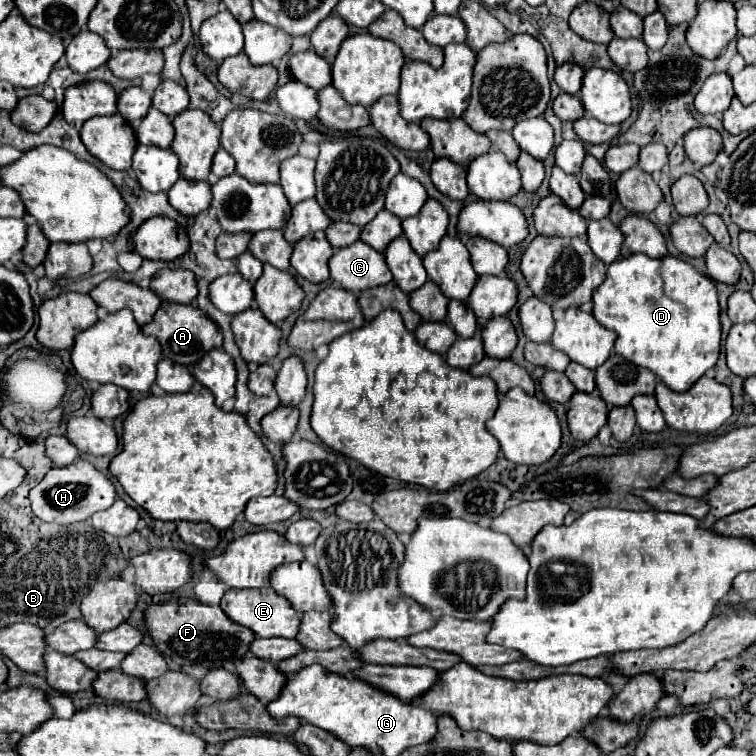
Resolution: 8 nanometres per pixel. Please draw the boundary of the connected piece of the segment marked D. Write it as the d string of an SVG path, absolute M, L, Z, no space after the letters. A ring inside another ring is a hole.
M632 254L616 260L592 300L596 320L618 334L614 350L638 366L648 366L672 390L688 390L718 360L722 326L716 284L680 258L652 260Z

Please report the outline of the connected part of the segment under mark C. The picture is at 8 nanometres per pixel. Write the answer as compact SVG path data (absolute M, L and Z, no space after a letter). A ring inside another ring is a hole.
M358 240L350 246L336 250L330 258L330 278L354 294L388 284L392 272L386 266L384 254L376 252L366 242Z

